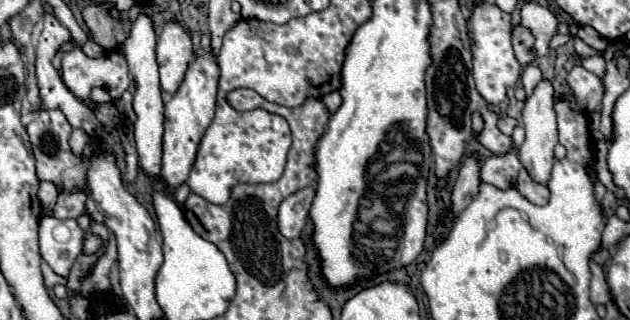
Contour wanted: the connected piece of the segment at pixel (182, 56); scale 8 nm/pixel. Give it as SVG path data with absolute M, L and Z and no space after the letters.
M175 21L165 23L157 41L157 63L161 73L161 87L165 93L173 95L179 89L191 59L193 43L187 31Z

